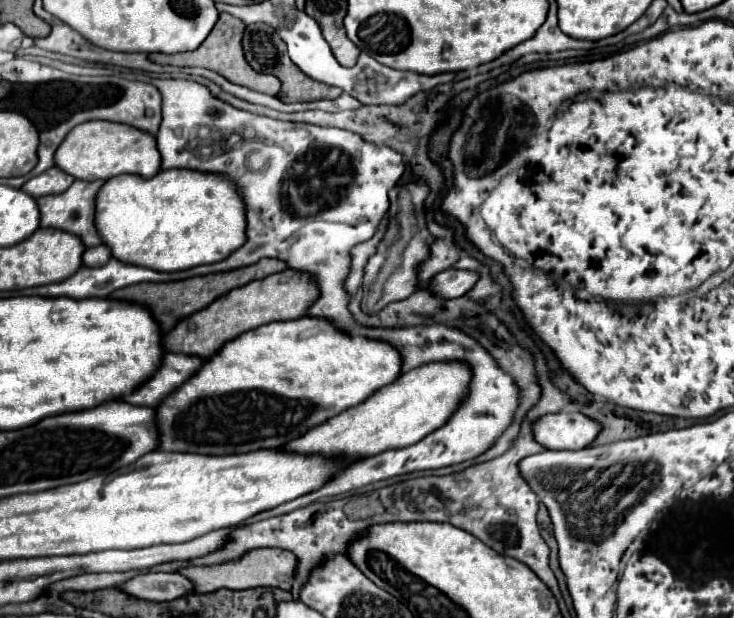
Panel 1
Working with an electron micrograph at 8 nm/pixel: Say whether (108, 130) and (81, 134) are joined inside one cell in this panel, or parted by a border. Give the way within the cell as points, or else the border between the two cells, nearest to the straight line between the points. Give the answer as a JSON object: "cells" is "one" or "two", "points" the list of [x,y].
{"cells":"one","points":[[94,140]]}

